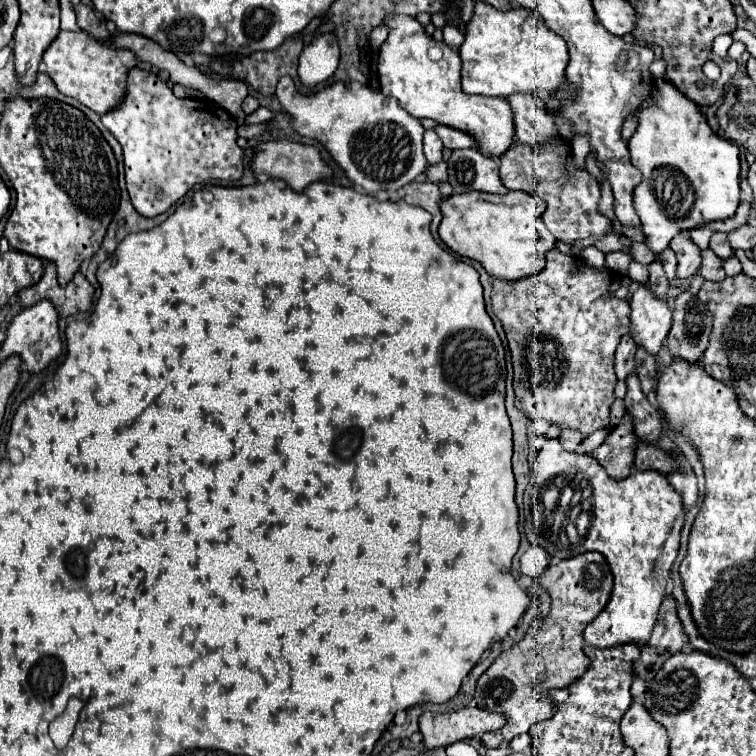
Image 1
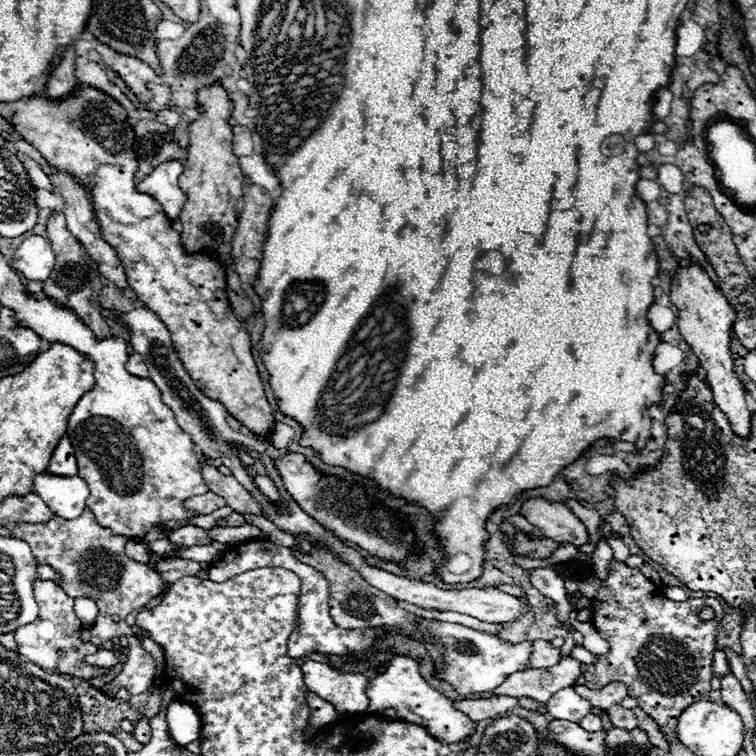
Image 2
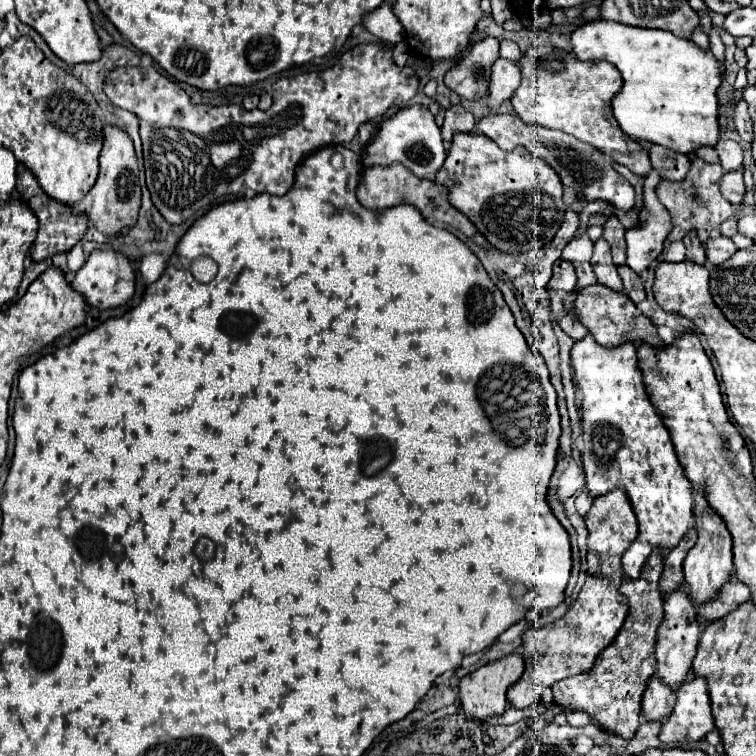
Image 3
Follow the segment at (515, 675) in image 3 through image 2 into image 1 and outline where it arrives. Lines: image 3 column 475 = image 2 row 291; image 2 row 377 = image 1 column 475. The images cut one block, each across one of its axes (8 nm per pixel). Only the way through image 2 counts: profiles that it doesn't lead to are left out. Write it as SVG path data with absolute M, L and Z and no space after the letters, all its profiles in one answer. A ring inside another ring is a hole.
M468 706L450 714L434 714L426 710L420 716L420 732L424 734L426 748L446 748L464 738L480 738L484 732L500 730L504 724L504 714L488 712L478 706Z

